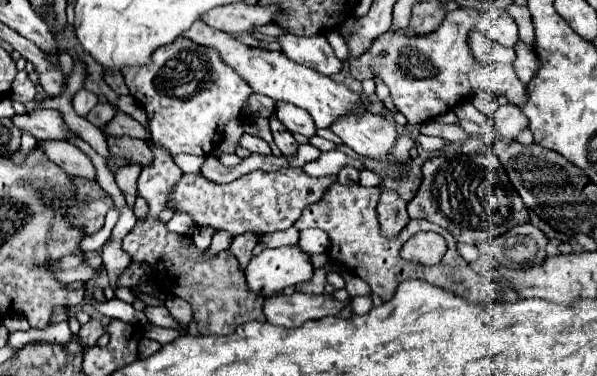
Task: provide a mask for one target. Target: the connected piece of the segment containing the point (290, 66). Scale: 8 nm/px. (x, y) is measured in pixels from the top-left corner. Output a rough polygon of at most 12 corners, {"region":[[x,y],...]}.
{"region":[[196,20],[184,32],[214,46],[258,94],[330,128],[356,108],[346,84],[282,52],[244,46]]}

